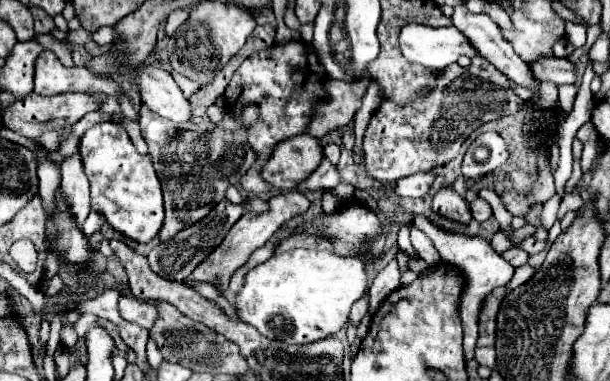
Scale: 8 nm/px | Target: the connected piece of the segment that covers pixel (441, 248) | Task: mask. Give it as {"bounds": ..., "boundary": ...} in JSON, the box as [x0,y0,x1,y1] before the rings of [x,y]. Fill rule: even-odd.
{"bounds":[414,218,514,360],"boundary":[[[416,218],[414,226],[418,230],[422,230],[434,242],[442,260],[458,266],[458,270],[462,270],[462,274],[468,280],[468,286],[466,286],[466,290],[464,290],[464,294],[460,296],[460,302],[458,302],[458,312],[460,312],[462,330],[464,330],[464,358],[472,360],[474,348],[476,348],[476,338],[478,338],[478,314],[480,314],[480,308],[482,308],[482,300],[494,288],[506,286],[514,276],[514,268],[498,252],[494,252],[494,248],[484,238],[470,238],[470,236],[440,230],[436,224],[428,222],[426,218]]]}

